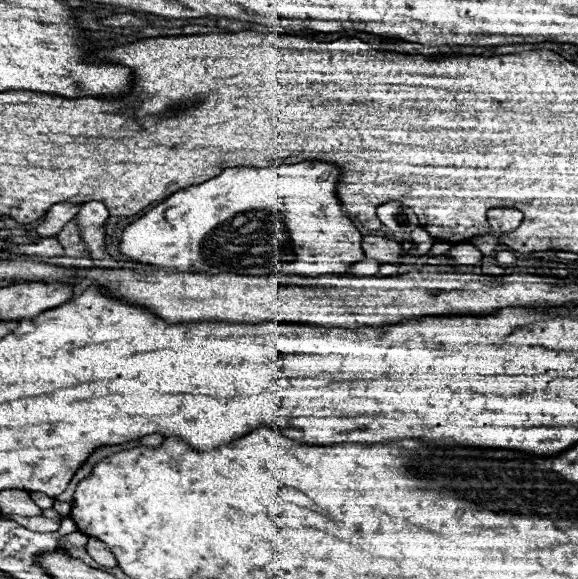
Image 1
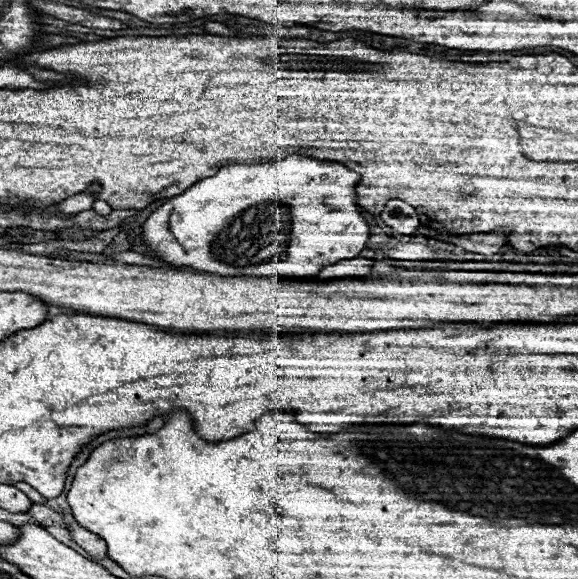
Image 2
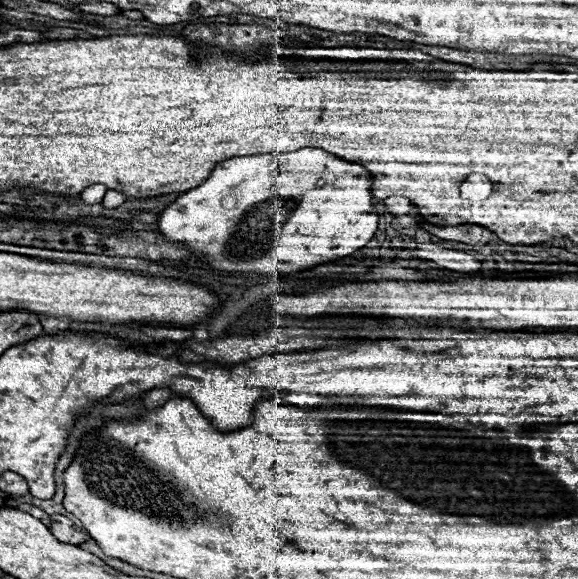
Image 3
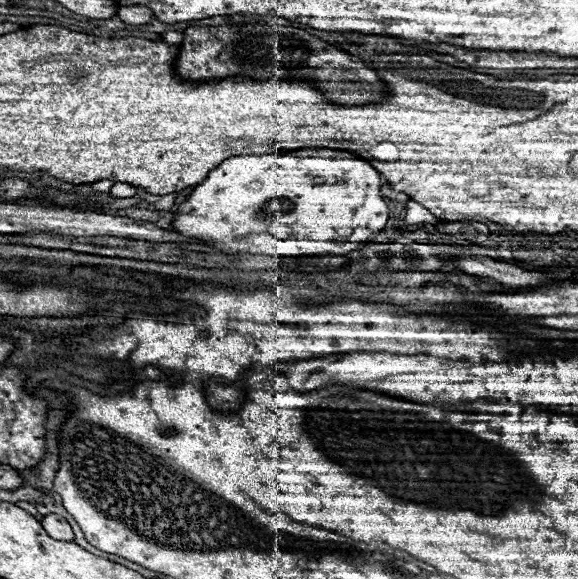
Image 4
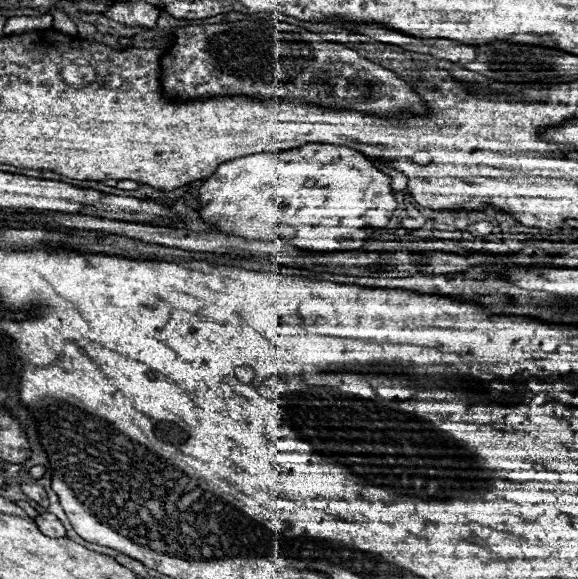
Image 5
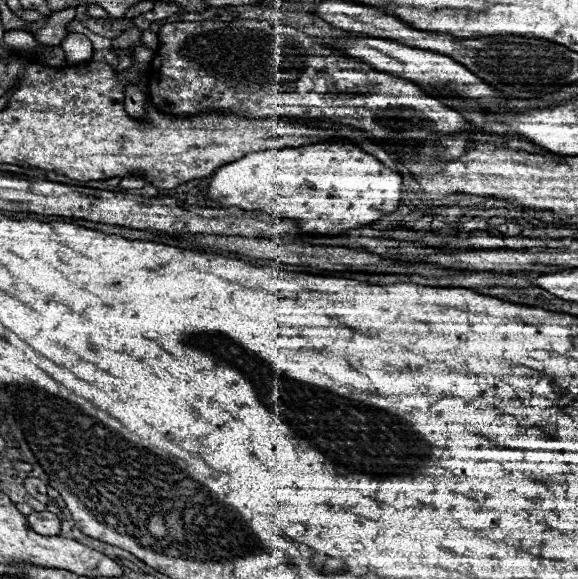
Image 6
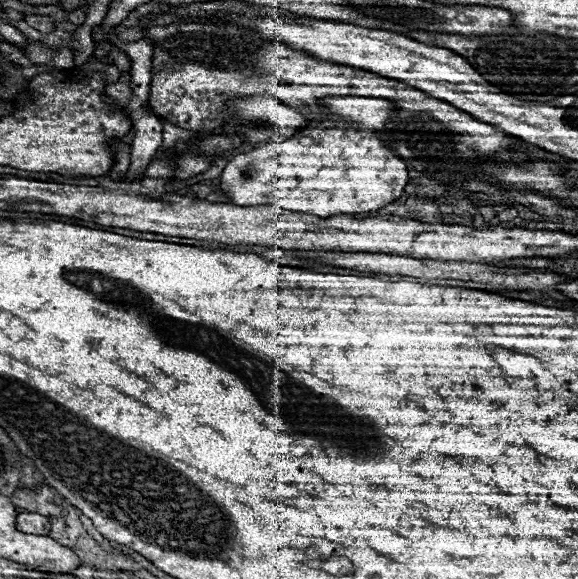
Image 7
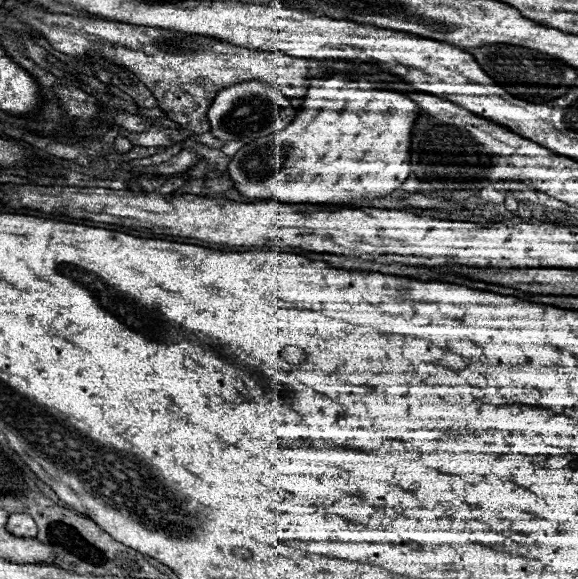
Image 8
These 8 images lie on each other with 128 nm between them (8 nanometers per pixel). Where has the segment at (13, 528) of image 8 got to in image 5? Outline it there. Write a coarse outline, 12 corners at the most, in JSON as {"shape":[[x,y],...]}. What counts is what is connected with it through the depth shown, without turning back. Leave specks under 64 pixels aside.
{"shape":[[54,514],[36,516],[42,534],[64,538],[62,522]]}

